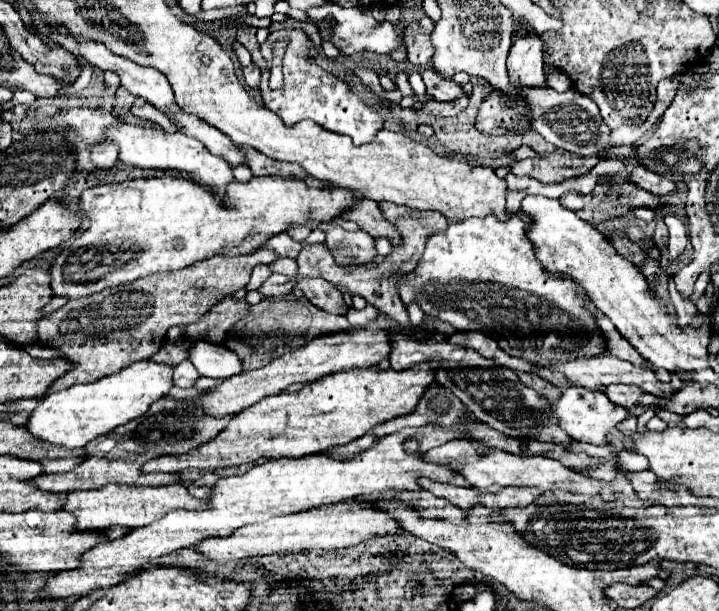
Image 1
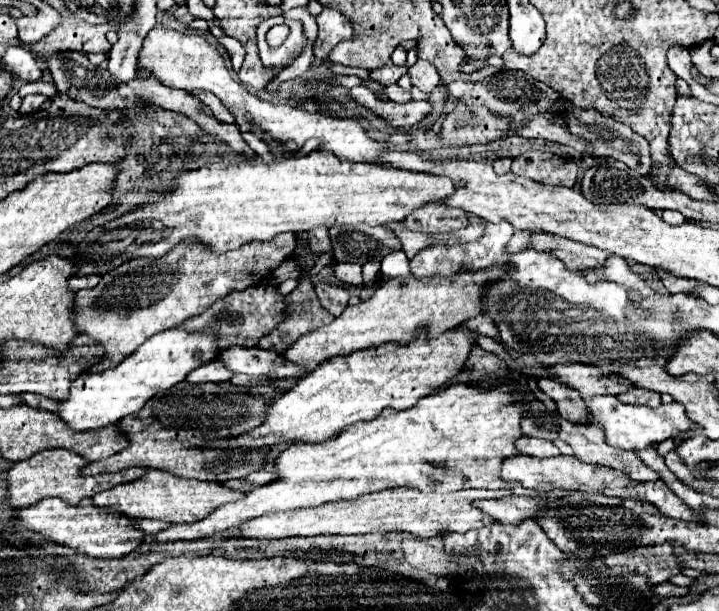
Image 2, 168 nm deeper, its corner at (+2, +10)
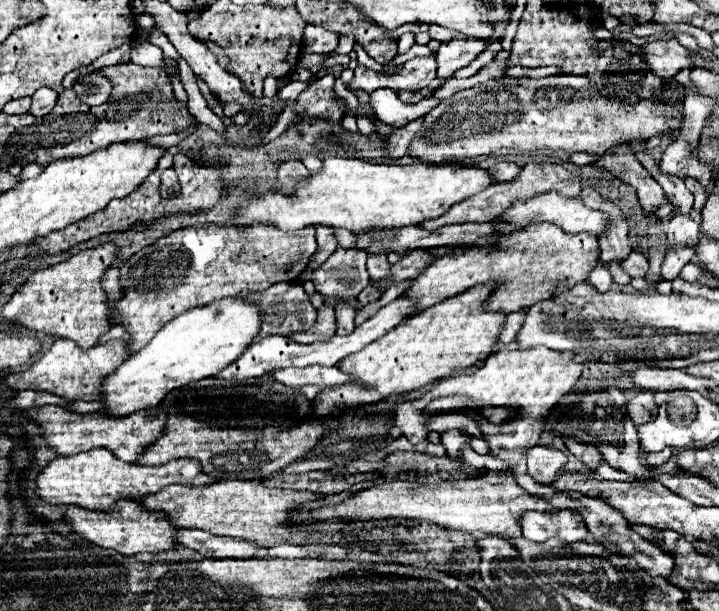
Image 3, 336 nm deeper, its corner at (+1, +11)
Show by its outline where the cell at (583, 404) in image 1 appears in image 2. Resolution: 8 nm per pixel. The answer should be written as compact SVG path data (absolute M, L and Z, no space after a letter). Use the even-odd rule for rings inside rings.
M595 395L591 401L585 403L591 419L603 429L607 443L625 449L625 451L635 451L635 449L645 449L653 441L663 441L663 439L677 439L681 431L695 429L695 425L687 419L683 405L671 403L671 405L659 405L659 407L647 407L647 405L625 405L613 395Z

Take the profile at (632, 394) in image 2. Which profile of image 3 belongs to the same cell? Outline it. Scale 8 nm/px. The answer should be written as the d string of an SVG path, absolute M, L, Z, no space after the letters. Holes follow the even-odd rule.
M632 402L628 406L628 414L634 420L634 424L640 426L640 424L648 422L652 416L656 416L656 406L654 406L654 402L650 402L650 404L636 404L636 402Z

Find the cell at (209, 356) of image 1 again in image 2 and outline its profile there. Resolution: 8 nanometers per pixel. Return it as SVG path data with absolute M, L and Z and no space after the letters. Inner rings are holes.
M259 347L251 349L221 349L219 357L215 357L219 363L227 365L233 373L247 373L247 375L269 375L269 377L279 377L279 379L301 379L303 371L297 365L285 363L285 359L273 351L263 351Z

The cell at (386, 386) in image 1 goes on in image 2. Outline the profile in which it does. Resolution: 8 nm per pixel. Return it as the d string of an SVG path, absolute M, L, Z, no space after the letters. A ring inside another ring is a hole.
M447 331L431 341L419 333L409 345L387 343L347 357L331 357L303 381L297 381L291 391L271 399L265 421L253 431L239 435L235 445L257 449L279 443L325 443L355 423L373 421L383 409L409 409L463 369L473 343L475 337L467 331Z

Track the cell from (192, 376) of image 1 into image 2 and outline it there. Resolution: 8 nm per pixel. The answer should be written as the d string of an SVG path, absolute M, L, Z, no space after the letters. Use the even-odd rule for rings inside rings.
M211 361L207 365L199 365L199 369L193 369L189 375L187 375L187 381L189 383L219 383L219 381L229 381L231 379L231 371L225 369L219 361Z

